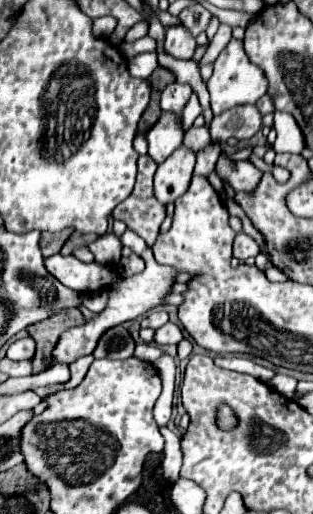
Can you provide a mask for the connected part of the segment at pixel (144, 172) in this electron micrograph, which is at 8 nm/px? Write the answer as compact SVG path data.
M149 154L139 156L139 172L133 192L119 202L113 210L113 218L123 220L129 230L137 232L147 246L153 246L159 226L165 220L165 206L153 196L153 174L157 162L149 158Z

